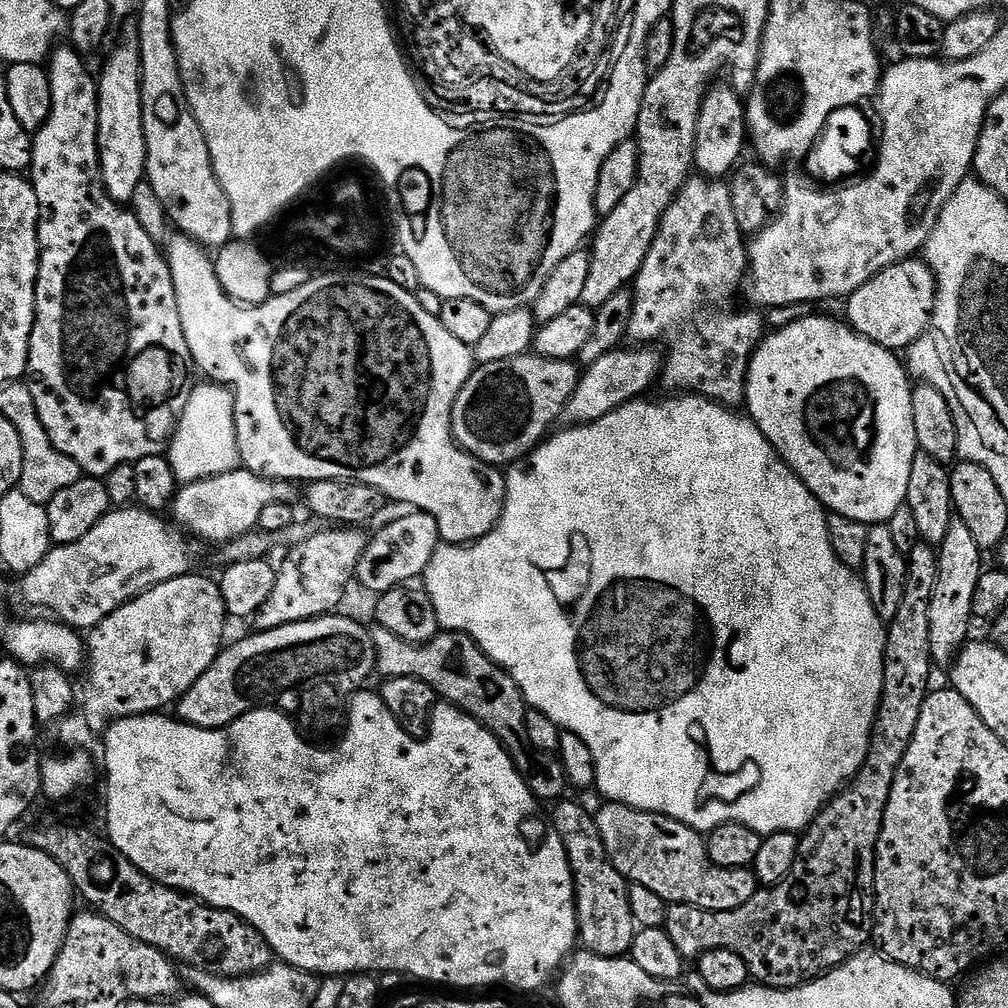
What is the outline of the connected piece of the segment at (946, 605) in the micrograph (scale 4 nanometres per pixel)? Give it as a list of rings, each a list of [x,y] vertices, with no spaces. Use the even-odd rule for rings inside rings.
[[[958,518],[953,519],[946,538],[938,546],[940,573],[930,602],[930,650],[933,661],[951,661],[969,639],[968,627],[974,624],[972,603],[974,590],[980,581],[982,550],[974,542],[974,534]],[[968,636],[968,637],[967,637]]]

